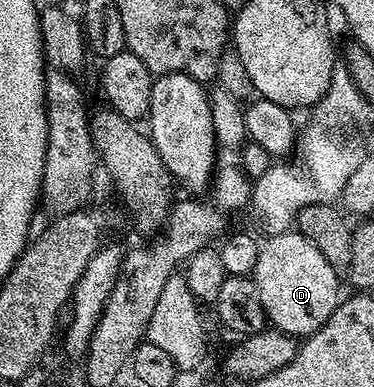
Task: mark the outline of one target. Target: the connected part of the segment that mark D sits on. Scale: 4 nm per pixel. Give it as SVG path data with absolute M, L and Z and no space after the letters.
M297 230L271 235L267 244L258 250L252 279L260 294L260 302L266 311L267 321L279 332L287 332L295 338L305 338L318 332L328 322L340 303L338 296L339 269L333 268L316 250L307 236Z

